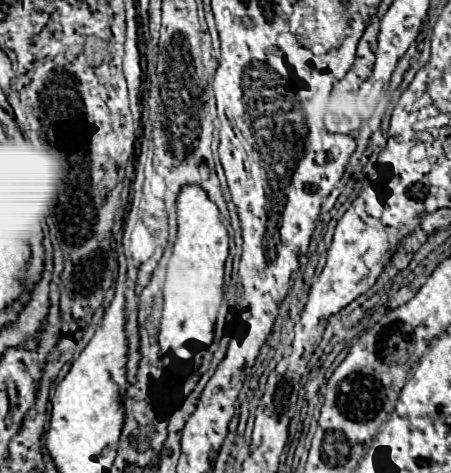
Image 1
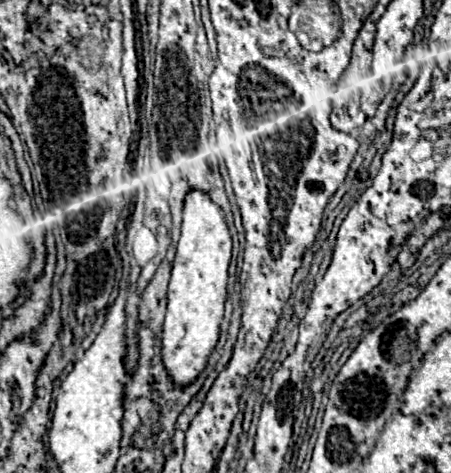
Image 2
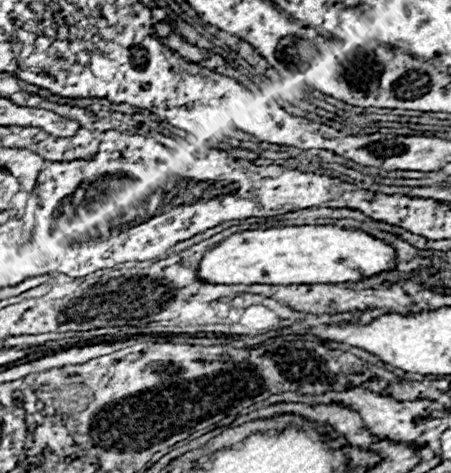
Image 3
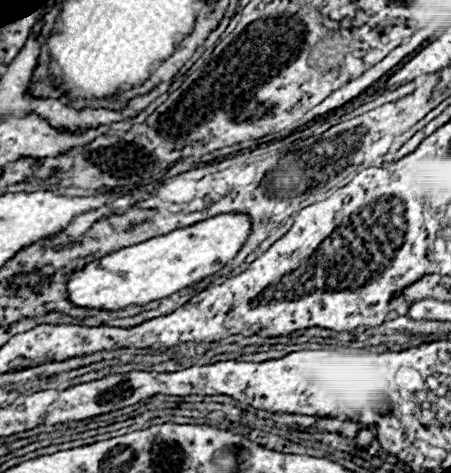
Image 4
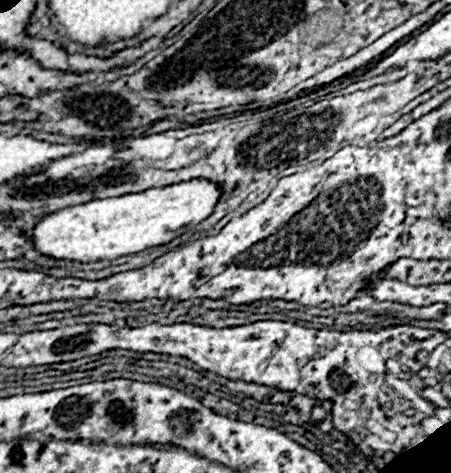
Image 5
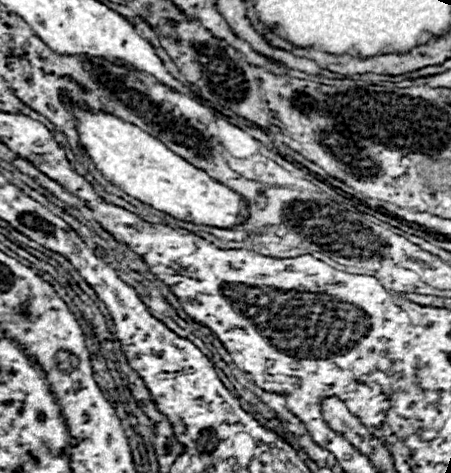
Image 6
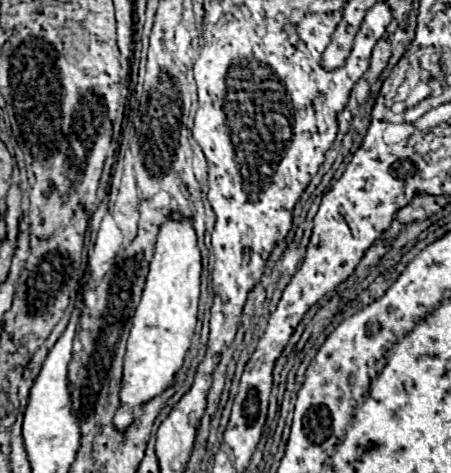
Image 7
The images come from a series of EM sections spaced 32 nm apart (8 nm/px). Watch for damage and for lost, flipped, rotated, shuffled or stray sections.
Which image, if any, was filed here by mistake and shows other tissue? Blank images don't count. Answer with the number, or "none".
none

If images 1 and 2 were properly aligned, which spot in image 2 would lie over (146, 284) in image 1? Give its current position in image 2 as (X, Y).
(150, 283)

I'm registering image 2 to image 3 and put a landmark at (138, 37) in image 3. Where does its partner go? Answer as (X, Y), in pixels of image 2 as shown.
(444, 191)

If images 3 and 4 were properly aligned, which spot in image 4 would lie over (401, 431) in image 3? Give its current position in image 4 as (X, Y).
(9, 132)

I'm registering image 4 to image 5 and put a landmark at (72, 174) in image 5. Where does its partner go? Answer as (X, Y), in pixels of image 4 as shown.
(94, 226)

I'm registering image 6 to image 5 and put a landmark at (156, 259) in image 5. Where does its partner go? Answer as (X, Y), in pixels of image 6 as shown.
(160, 224)

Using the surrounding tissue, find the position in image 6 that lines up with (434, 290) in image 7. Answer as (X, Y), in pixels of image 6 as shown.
(82, 432)

